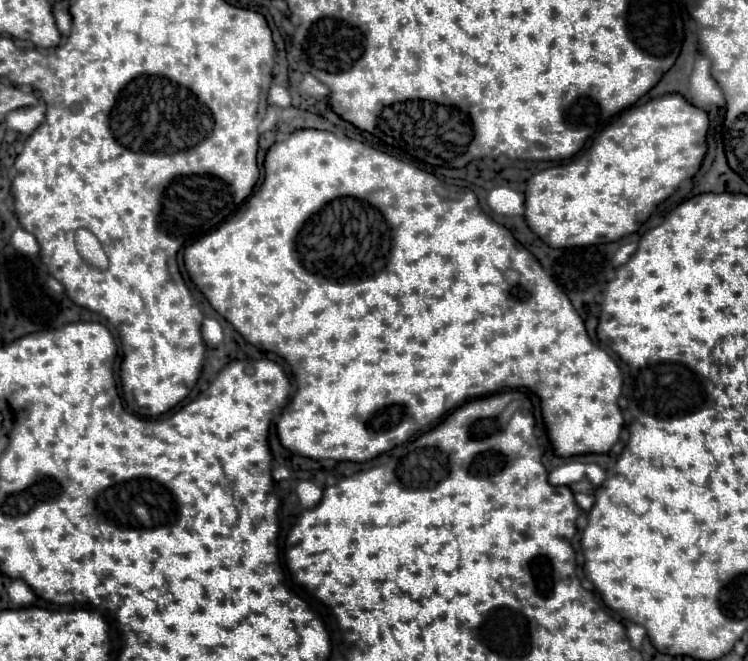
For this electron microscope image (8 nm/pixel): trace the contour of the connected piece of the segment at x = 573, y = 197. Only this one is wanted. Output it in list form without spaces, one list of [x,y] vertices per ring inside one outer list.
[[[664,95],[664,97],[658,97],[658,99],[652,99],[644,105],[638,105],[638,107],[630,107],[626,109],[624,113],[620,113],[618,117],[612,118],[612,123],[606,127],[594,139],[594,145],[589,149],[583,151],[576,156],[576,161],[572,161],[570,165],[564,165],[564,167],[552,167],[552,169],[546,169],[538,175],[534,175],[526,187],[526,221],[530,225],[530,229],[544,241],[548,243],[550,247],[584,247],[584,245],[598,245],[598,243],[610,243],[610,241],[618,241],[622,239],[624,235],[630,235],[630,233],[636,233],[640,229],[640,225],[650,217],[650,213],[662,203],[666,201],[682,181],[694,177],[704,161],[704,155],[708,151],[708,145],[706,145],[706,135],[708,135],[708,127],[710,127],[710,119],[708,119],[708,113],[704,109],[698,109],[694,105],[690,105],[682,95]]]

